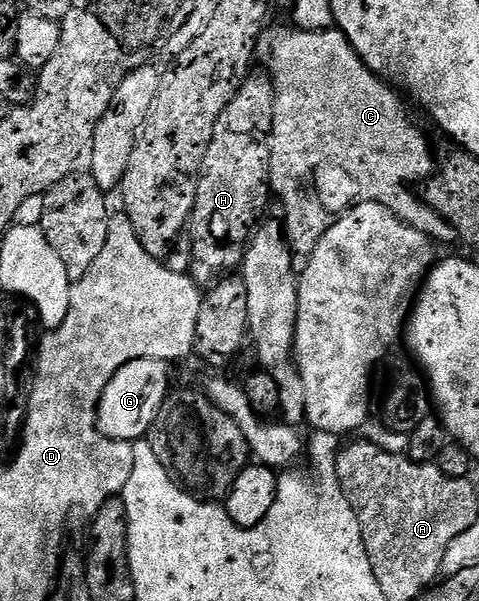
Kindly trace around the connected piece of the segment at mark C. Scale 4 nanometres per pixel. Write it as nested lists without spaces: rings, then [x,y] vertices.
[[[292,26],[262,30],[259,40],[260,54],[269,58],[268,74],[273,80],[276,96],[273,109],[273,134],[269,137],[269,186],[272,194],[281,199],[286,213],[283,230],[286,243],[294,258],[304,261],[315,251],[327,225],[314,225],[309,214],[302,209],[301,181],[297,176],[313,171],[320,203],[331,215],[339,215],[354,206],[358,199],[381,203],[407,225],[419,229],[428,239],[438,244],[454,242],[457,234],[453,226],[431,205],[419,197],[409,186],[428,180],[435,162],[429,156],[429,139],[409,120],[409,111],[402,96],[384,79],[378,79],[341,31],[299,31]]]

